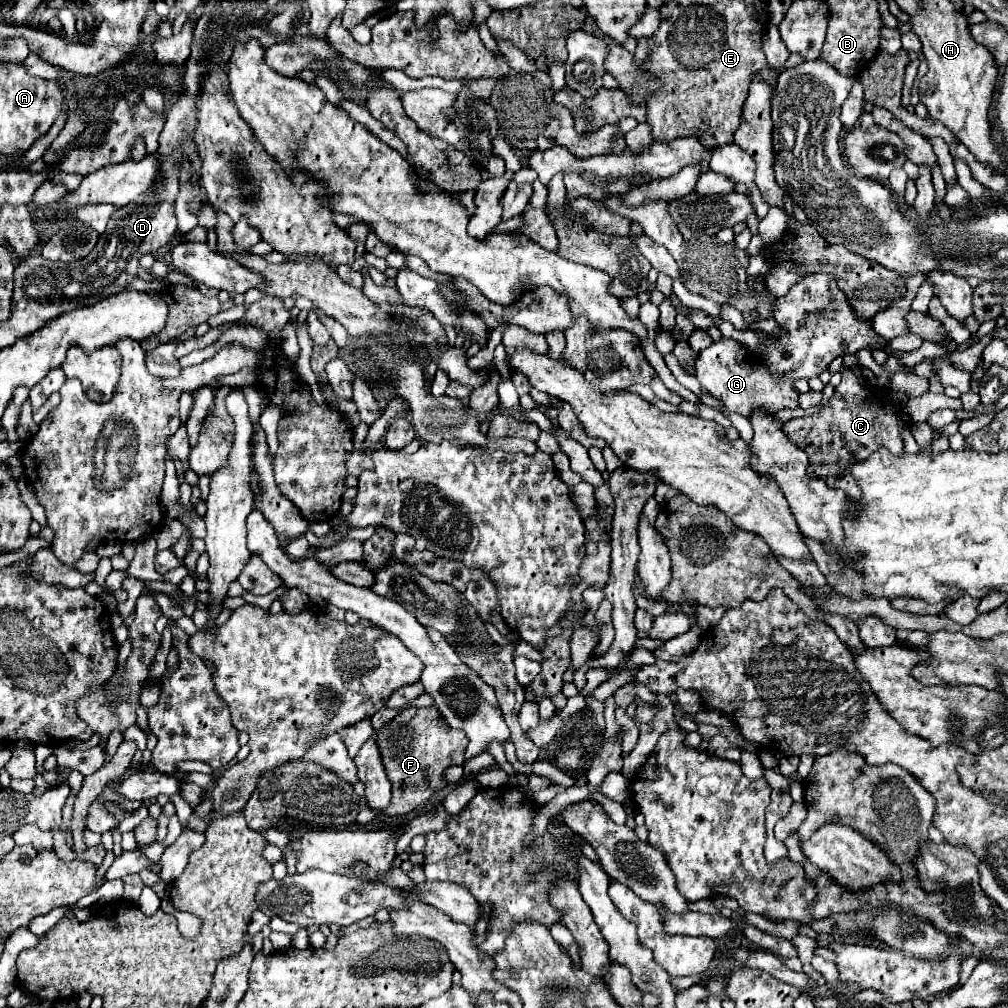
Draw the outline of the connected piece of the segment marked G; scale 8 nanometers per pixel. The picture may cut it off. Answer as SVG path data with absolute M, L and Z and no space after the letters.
M715 325L707 327L705 333L713 339L713 341L719 341L719 343L711 343L707 349L703 349L699 355L697 355L697 373L695 377L703 383L703 387L713 395L717 397L719 401L723 401L723 405L733 411L733 413L739 413L739 415L745 415L749 417L749 411L751 407L765 407L765 411L769 411L771 415L789 407L789 409L797 409L799 403L799 393L793 389L793 383L789 383L789 379L781 381L781 383L773 383L771 375L765 371L765 365L747 365L747 363L739 363L737 359L729 359L729 357L721 357L721 349L741 349L737 347L737 341L729 343L729 347L725 347L725 343L721 343L723 336L721 331Z

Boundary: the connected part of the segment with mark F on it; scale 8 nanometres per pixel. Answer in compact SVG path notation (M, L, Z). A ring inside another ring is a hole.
M425 707L425 709L405 709L401 715L397 715L391 723L387 723L383 729L377 731L379 743L381 743L381 755L383 763L387 767L387 777L393 785L393 799L391 805L384 810L372 810L365 803L358 813L358 825L371 823L377 815L397 817L397 801L399 801L399 815L409 815L415 809L421 809L429 803L429 799L447 787L445 771L453 765L463 763L465 747L467 747L467 735L463 731L451 729L437 707Z

